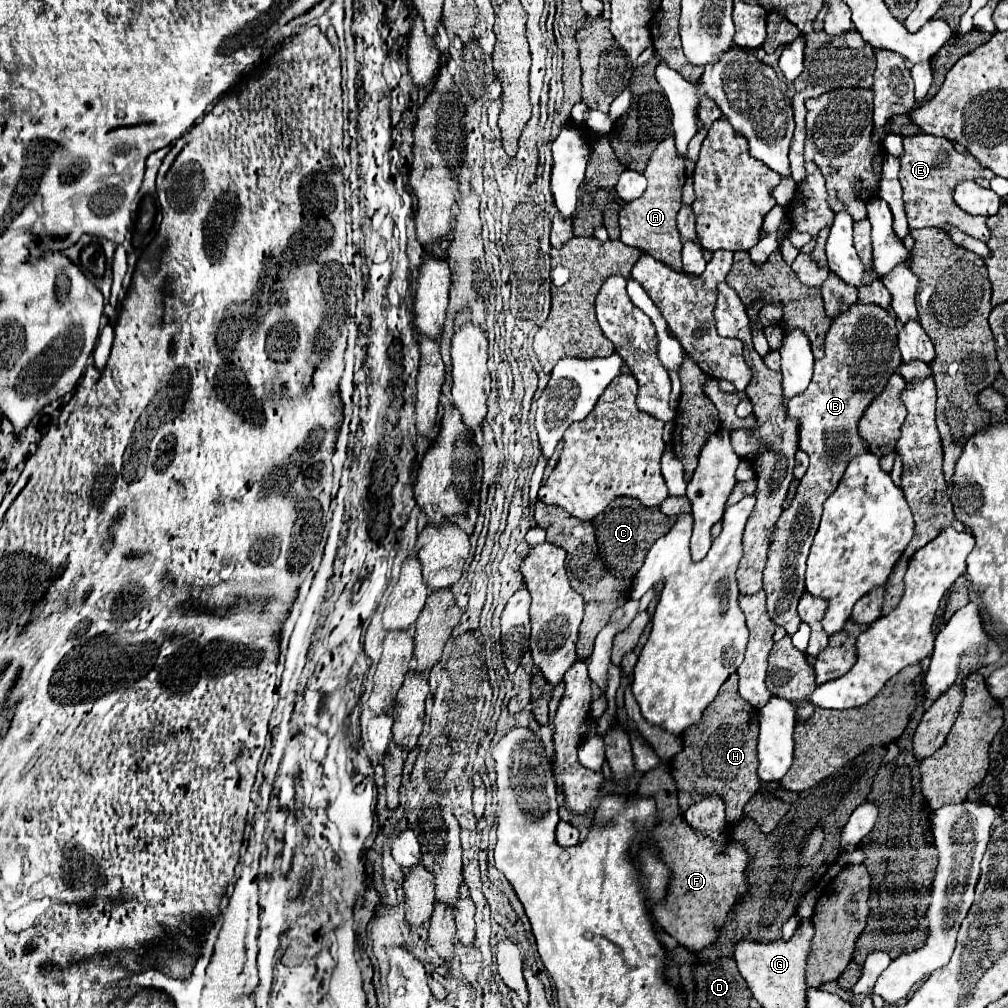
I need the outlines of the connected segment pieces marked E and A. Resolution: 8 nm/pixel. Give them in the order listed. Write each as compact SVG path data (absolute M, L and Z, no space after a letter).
M916 134L902 138L904 154L900 156L900 184L904 188L904 204L908 214L910 228L926 228L926 226L940 226L952 224L962 232L986 242L988 240L988 226L984 216L966 214L956 206L952 200L952 186L960 180L976 180L976 178L994 178L994 172L982 168L972 156L966 152L960 154L954 150L954 144L946 138L936 138L928 134Z
M672 136L662 140L656 146L656 150L652 152L648 166L644 168L642 174L648 180L648 188L644 190L644 194L638 200L630 202L628 206L622 206L622 210L620 210L620 230L622 230L620 240L632 248L638 248L644 254L650 254L652 258L664 262L672 270L680 272L682 270L682 260L680 260L682 242L680 242L680 234L676 228L676 214L682 206L680 192L686 182L686 172L684 172L684 162L680 162L680 158L676 158L676 146L674 146Z

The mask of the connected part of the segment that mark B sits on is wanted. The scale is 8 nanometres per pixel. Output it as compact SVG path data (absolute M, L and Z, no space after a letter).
M856 302L832 322L826 334L824 358L814 362L810 386L788 400L788 416L800 420L800 450L810 456L810 466L802 484L798 484L790 508L780 514L770 534L768 562L764 568L768 614L782 628L798 628L802 622L796 606L806 590L806 556L820 524L822 504L836 490L848 462L868 450L868 444L856 432L860 414L884 390L896 366L902 364L900 352L896 350L896 332L896 318L892 314L876 304Z

